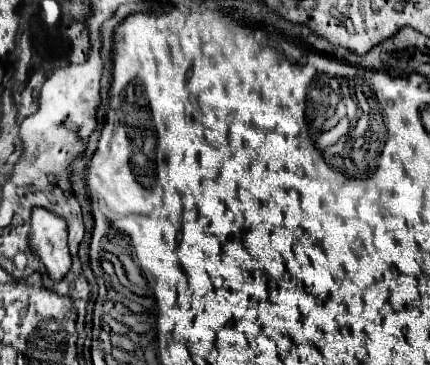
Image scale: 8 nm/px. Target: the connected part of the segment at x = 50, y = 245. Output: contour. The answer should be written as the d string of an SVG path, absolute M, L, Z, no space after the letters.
M38 207L32 211L30 225L32 225L30 247L44 261L50 273L50 279L60 281L70 271L70 265L72 265L66 221L54 211Z

